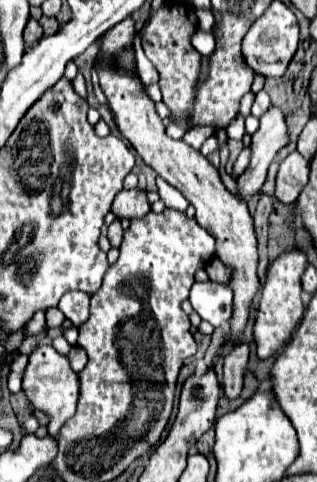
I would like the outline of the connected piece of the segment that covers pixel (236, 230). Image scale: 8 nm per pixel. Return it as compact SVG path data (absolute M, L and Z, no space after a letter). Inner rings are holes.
M107 66L99 68L99 82L107 96L107 104L115 116L115 124L119 132L131 142L131 146L137 150L137 154L143 158L147 166L151 166L161 178L165 178L171 186L179 188L183 196L195 206L197 210L197 222L203 226L209 234L213 234L217 242L215 256L231 268L229 288L233 290L233 316L229 320L229 340L235 344L239 336L243 334L249 314L255 302L255 296L261 288L261 280L257 276L257 232L253 226L253 218L249 214L249 208L243 200L233 196L221 182L219 170L195 148L185 144L183 140L171 140L165 136L165 126L161 118L155 112L153 102L143 94L143 84L139 80L133 80L131 76L125 76L117 68L109 70Z

